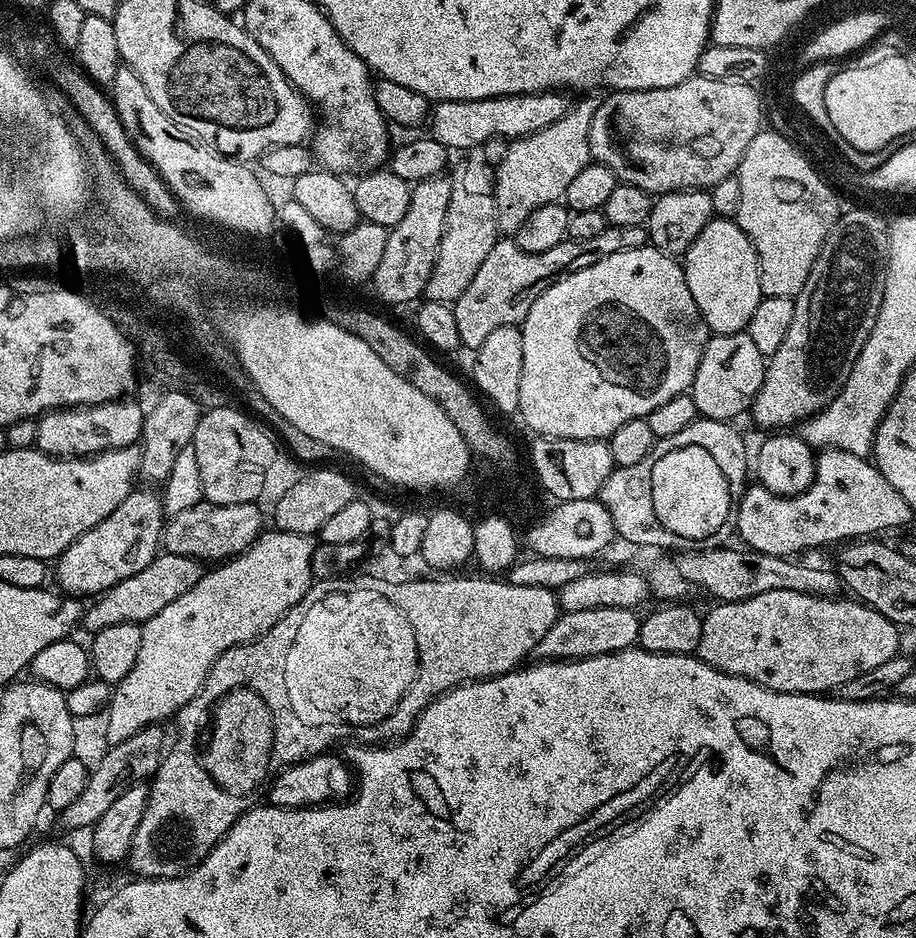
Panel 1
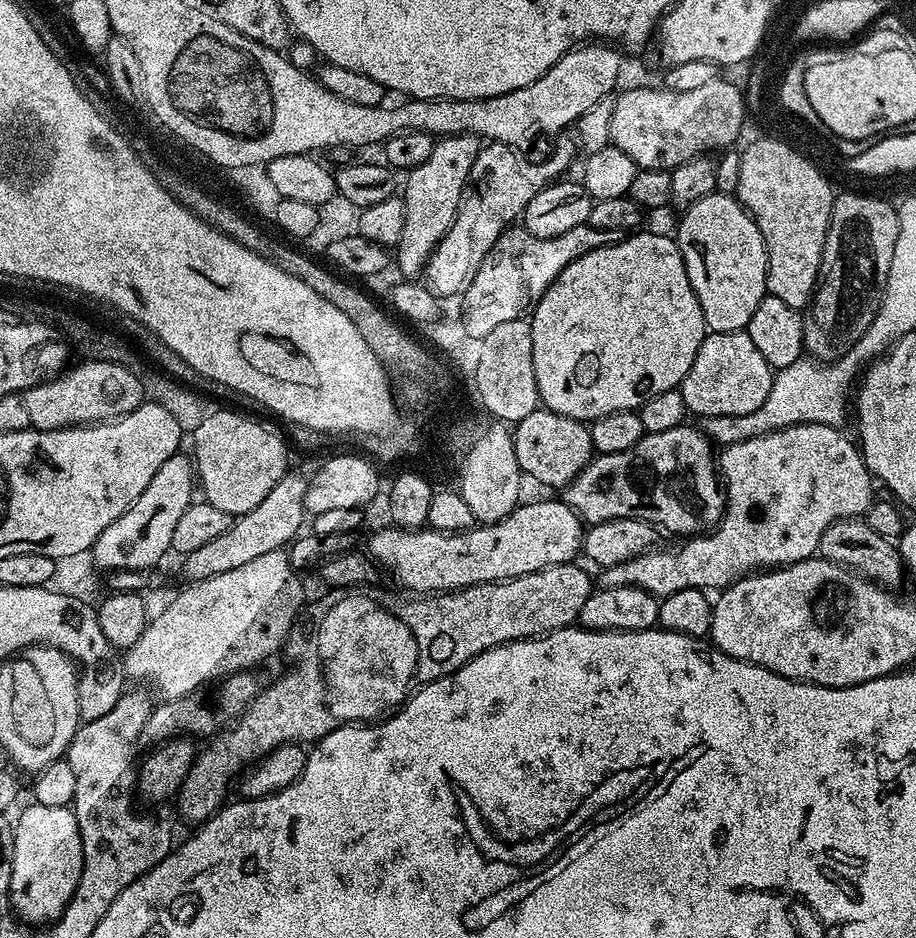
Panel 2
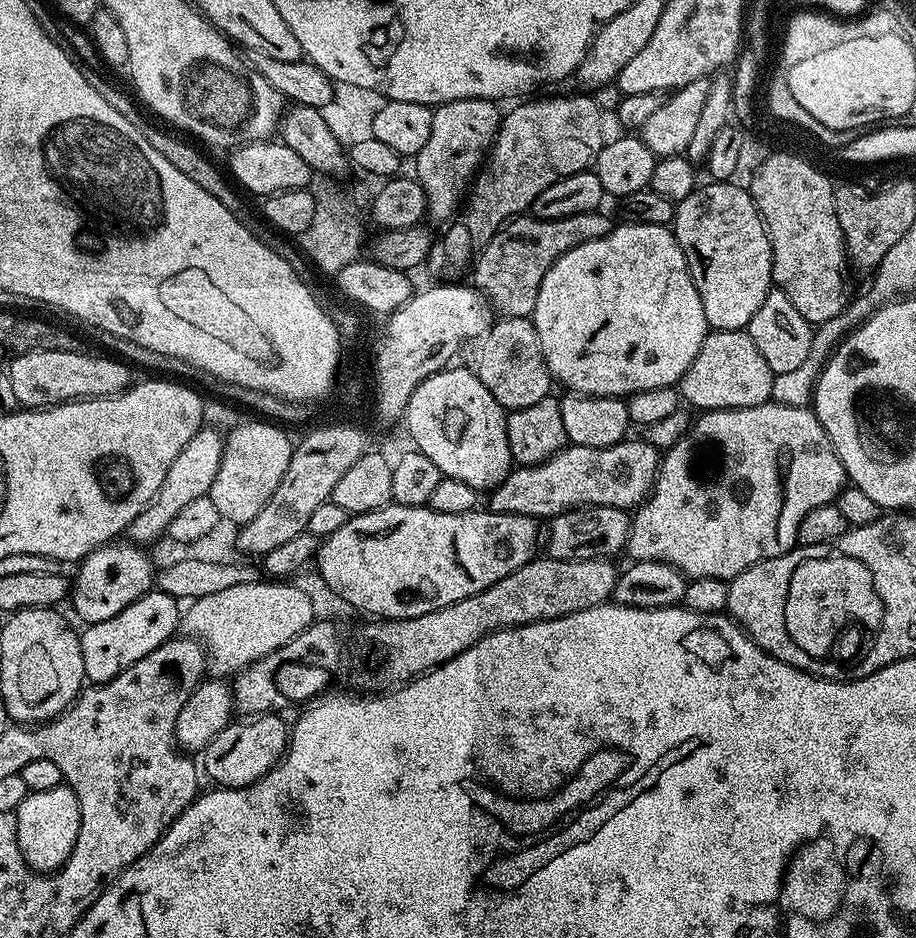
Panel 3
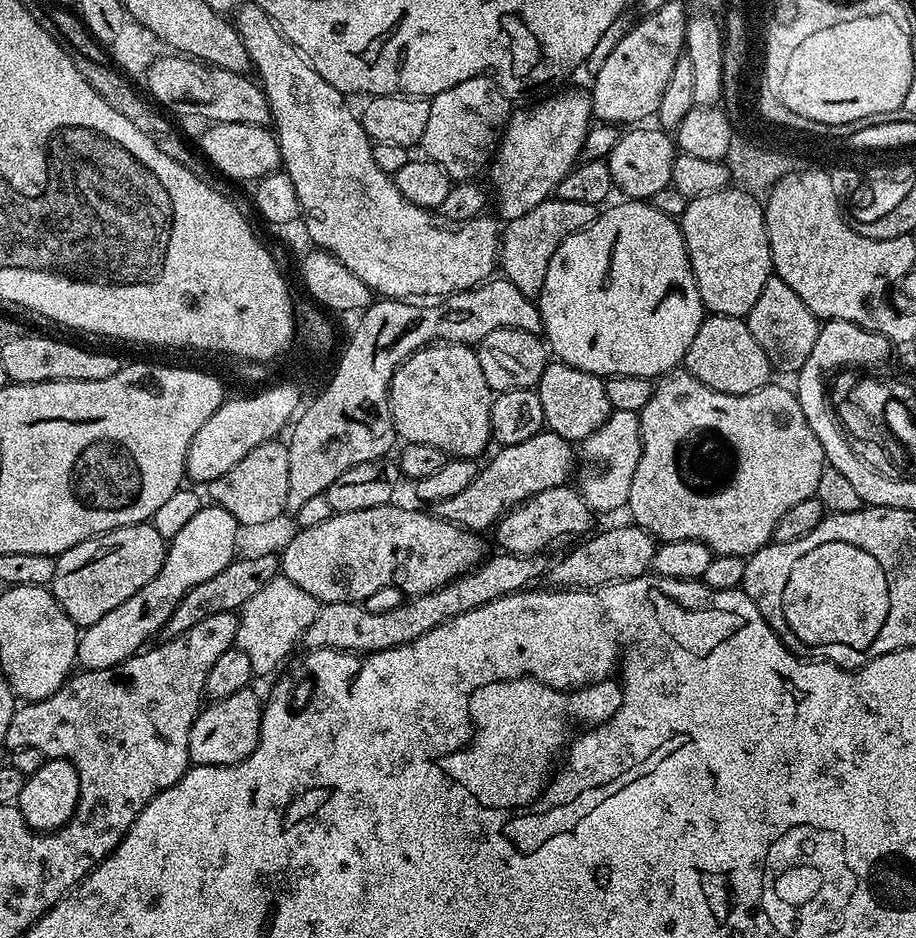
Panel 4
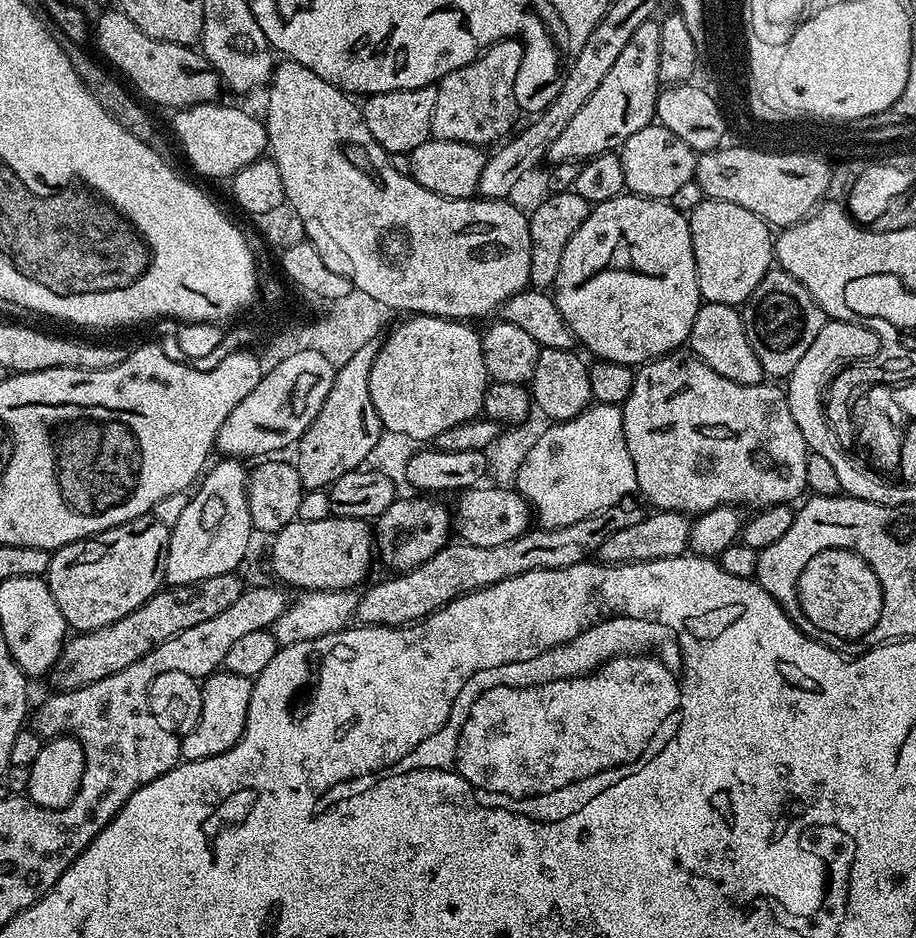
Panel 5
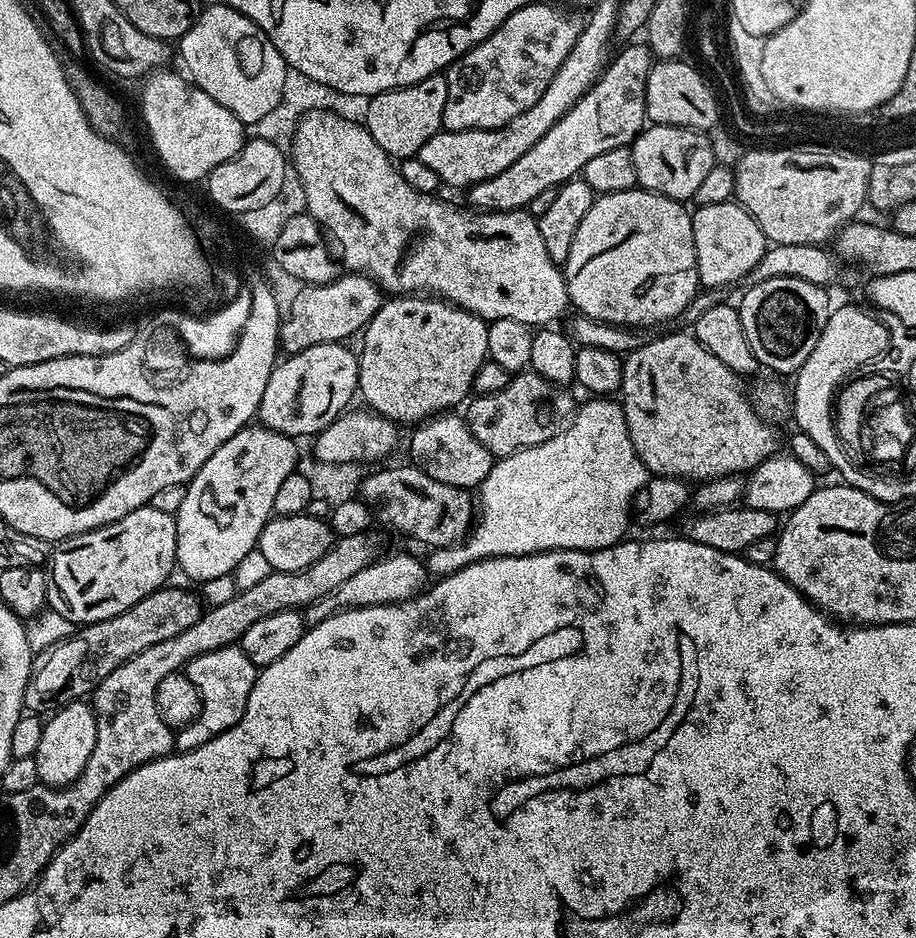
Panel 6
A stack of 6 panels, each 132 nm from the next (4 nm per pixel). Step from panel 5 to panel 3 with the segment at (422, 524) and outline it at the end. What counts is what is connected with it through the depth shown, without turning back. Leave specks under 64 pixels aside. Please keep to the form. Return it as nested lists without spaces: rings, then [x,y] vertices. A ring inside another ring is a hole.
[[[625,438],[620,443],[605,448],[568,444],[541,464],[521,464],[513,467],[508,477],[497,488],[491,489],[489,496],[492,497],[489,498],[487,507],[502,514],[522,514],[537,518],[561,516],[563,512],[569,512],[572,508],[588,508],[592,504],[635,510],[648,499],[656,481],[658,449],[648,443],[647,439],[632,439]]]

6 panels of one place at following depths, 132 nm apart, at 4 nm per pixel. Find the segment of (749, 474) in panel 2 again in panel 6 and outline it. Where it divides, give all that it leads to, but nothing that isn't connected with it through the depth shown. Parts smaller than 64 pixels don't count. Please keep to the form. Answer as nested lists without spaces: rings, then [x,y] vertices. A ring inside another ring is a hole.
[[[672,332],[669,336],[660,336],[649,339],[648,343],[643,344],[638,350],[627,353],[624,360],[624,377],[622,378],[622,386],[619,395],[624,396],[622,399],[622,407],[624,417],[626,418],[626,426],[630,434],[630,442],[634,446],[634,450],[638,454],[638,458],[642,458],[642,462],[648,467],[652,476],[679,476],[682,480],[689,482],[707,482],[714,480],[719,476],[735,476],[737,474],[747,474],[753,468],[757,468],[763,460],[777,455],[782,440],[776,437],[776,432],[771,428],[769,421],[758,411],[755,404],[752,403],[749,393],[744,392],[741,377],[731,372],[726,366],[722,366],[722,362],[718,362],[718,358],[714,358],[714,354],[710,354],[706,350],[706,346],[702,346],[696,341],[695,335],[684,332]]]

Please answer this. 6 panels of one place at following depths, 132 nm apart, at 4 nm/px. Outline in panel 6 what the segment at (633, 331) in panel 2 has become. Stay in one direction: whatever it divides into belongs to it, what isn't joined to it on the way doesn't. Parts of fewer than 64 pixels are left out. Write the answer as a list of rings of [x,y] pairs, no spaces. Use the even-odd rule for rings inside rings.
[[[639,186],[605,196],[597,195],[586,218],[578,225],[570,254],[562,265],[568,303],[581,316],[607,324],[643,329],[644,324],[664,324],[683,317],[686,306],[701,287],[696,247],[692,229],[692,212],[681,201],[649,192]]]

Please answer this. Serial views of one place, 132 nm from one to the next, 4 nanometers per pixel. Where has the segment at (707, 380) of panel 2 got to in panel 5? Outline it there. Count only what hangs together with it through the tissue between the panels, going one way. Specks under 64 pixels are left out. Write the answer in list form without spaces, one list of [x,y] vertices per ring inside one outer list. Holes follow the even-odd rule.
[[[701,303],[686,344],[691,355],[706,362],[706,366],[710,366],[714,374],[722,378],[730,378],[730,382],[765,383],[766,377],[762,370],[762,362],[758,362],[758,354],[754,354],[754,346],[750,346],[750,338],[746,338],[746,326],[739,307],[730,304]]]

